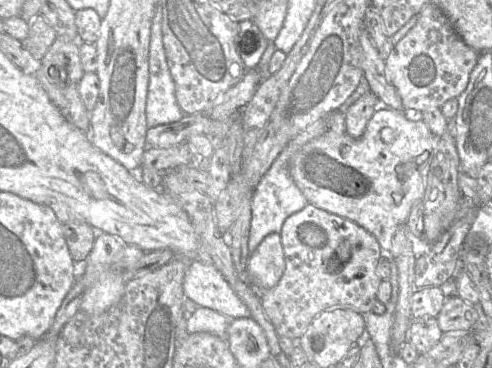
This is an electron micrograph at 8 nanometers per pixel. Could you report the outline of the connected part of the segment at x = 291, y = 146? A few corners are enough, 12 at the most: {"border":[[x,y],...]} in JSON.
{"border":[[321,119],[290,140],[255,188],[250,253],[307,199],[290,161],[323,135]]}

